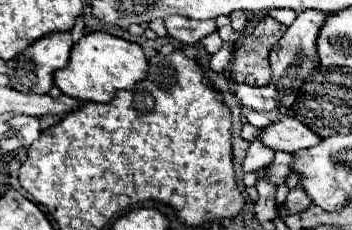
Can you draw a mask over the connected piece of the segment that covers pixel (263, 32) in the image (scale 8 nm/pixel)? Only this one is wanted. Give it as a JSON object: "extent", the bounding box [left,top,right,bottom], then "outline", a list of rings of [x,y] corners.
{"extent":[232,17,286,87],"outline":[[[266,17],[254,25],[254,31],[242,33],[234,49],[232,77],[236,83],[264,87],[270,81],[270,49],[286,29],[286,25]]]}

